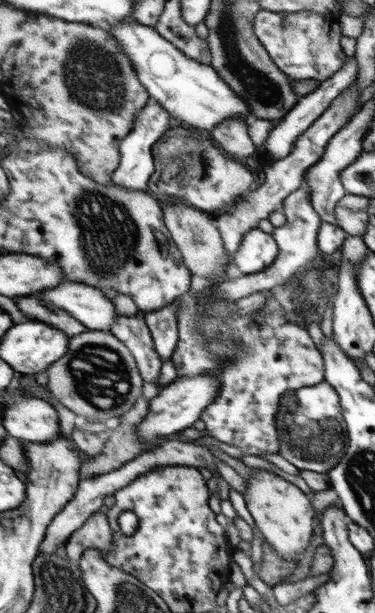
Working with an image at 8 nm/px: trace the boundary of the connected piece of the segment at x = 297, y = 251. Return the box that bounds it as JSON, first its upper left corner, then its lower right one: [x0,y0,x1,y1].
[207,185,323,301]

